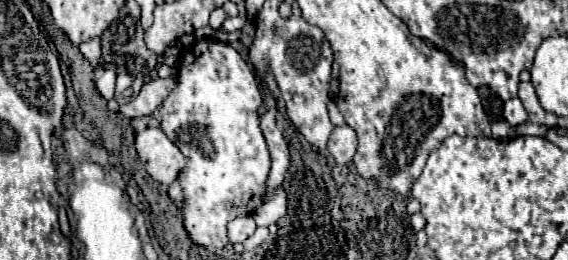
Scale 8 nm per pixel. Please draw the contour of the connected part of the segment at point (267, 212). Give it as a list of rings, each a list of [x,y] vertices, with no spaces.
[[[277,187],[277,193],[273,199],[265,201],[255,213],[253,213],[253,219],[257,225],[265,225],[269,227],[271,223],[277,223],[283,215],[285,215],[285,207],[287,207],[287,197],[285,197],[285,191],[283,187]]]

